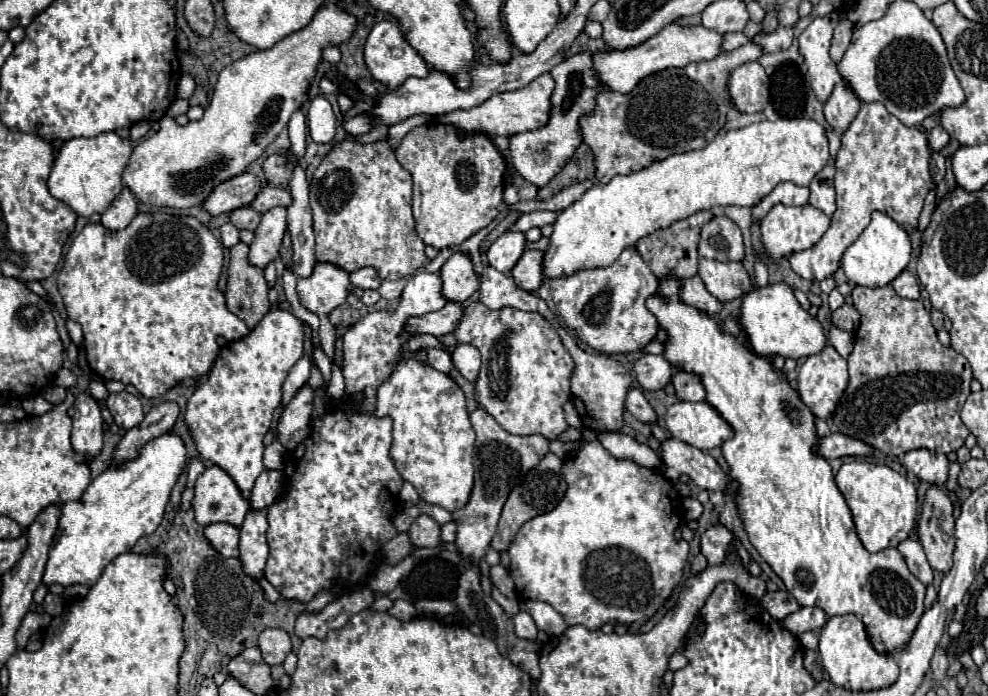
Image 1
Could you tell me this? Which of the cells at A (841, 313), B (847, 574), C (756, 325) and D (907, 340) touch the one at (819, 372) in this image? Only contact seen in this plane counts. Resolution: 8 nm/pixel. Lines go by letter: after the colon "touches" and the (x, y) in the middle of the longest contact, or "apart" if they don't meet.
A: apart
B: touches (804, 402)
C: touches (817, 351)
D: touches (843, 391)

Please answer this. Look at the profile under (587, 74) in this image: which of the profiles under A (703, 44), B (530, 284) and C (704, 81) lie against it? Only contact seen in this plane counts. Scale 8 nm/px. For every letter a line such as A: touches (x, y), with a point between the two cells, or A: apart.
A: touches (596, 72)
B: apart
C: touches (587, 114)

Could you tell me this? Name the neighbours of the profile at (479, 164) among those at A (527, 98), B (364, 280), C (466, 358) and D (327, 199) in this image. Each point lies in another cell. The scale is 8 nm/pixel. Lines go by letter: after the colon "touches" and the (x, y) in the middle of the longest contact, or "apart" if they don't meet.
A: touches (448, 123)
B: apart
C: apart
D: touches (411, 196)

